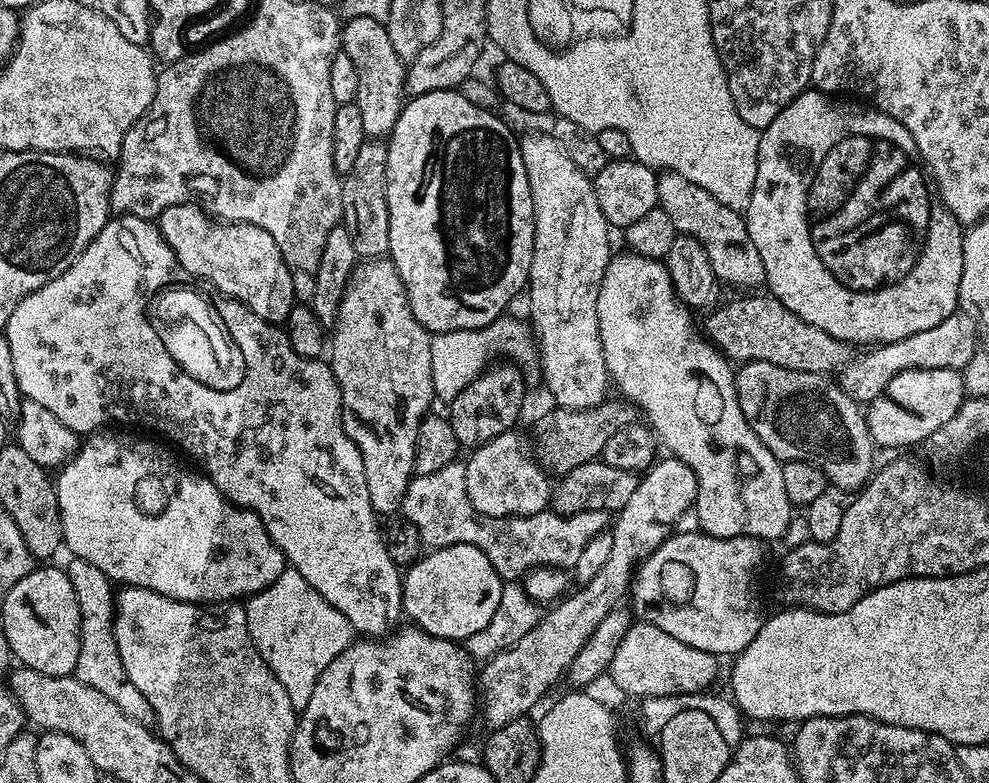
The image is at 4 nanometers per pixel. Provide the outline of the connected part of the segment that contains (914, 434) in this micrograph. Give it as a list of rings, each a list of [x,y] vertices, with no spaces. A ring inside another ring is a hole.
[[[955,368],[906,370],[893,378],[885,395],[874,398],[867,405],[866,419],[872,443],[879,447],[881,444],[884,448],[923,445],[928,436],[934,434],[934,430],[954,418],[965,399],[964,378]]]

